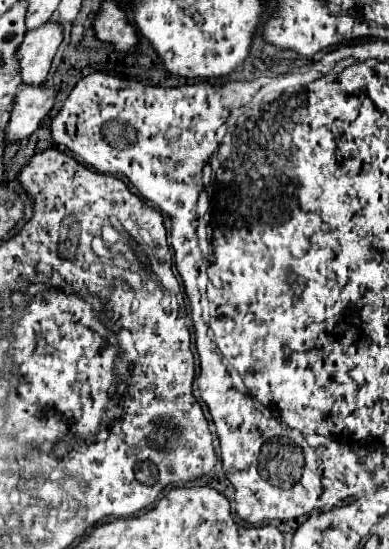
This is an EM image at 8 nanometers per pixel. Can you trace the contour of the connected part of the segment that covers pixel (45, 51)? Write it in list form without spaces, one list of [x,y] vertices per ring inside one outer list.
[[[45,22],[43,26],[29,30],[19,48],[19,64],[23,84],[43,84],[51,60],[63,40],[63,26],[57,22]]]

